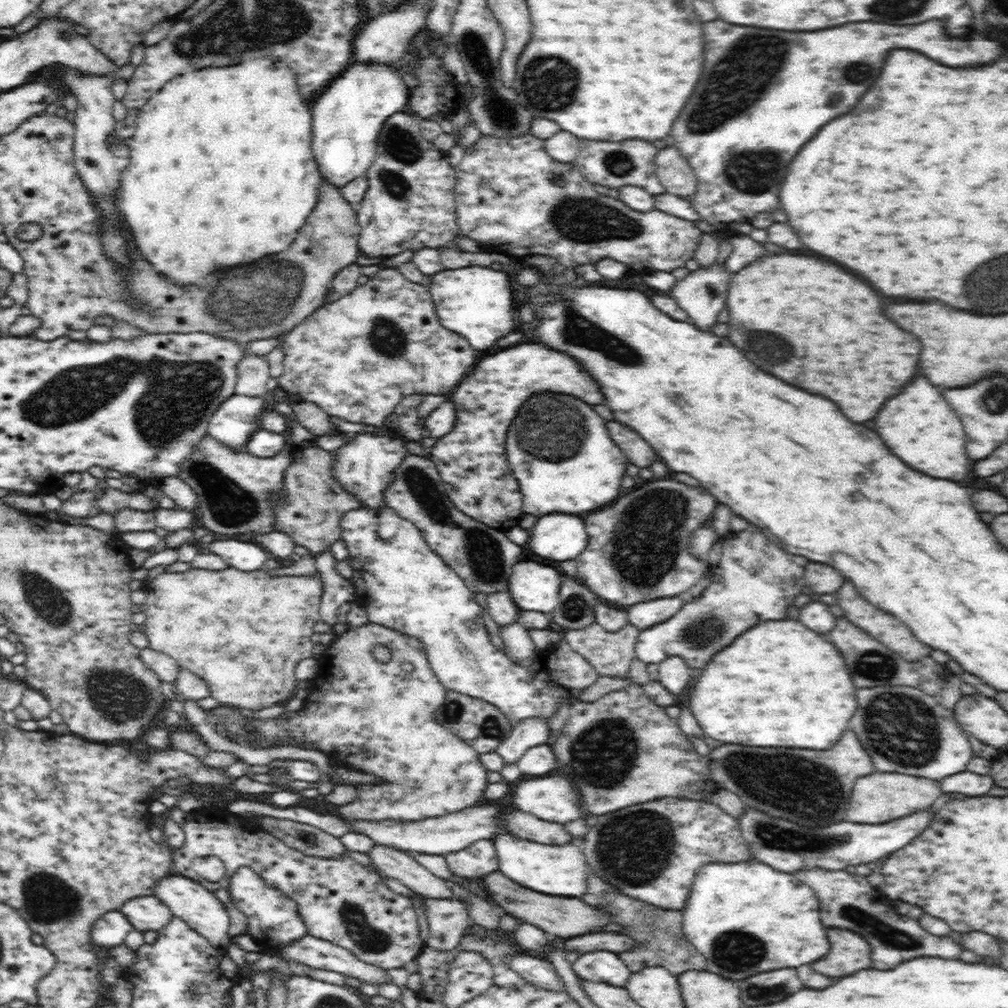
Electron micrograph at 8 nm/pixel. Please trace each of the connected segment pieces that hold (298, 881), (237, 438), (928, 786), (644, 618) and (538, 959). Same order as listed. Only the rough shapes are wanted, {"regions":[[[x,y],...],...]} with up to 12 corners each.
{"regions":[[[215,807],[187,814],[173,873],[248,866],[308,935],[377,969],[423,952],[412,900],[348,855],[308,856]],[[235,392],[210,417],[208,435],[243,450],[260,428],[262,396]],[[906,774],[858,778],[846,820],[880,824],[926,810],[940,781]],[[658,598],[625,608],[628,622],[646,630],[674,616],[688,599]],[[510,956],[511,968],[528,982],[567,992],[556,969],[542,956]]]}

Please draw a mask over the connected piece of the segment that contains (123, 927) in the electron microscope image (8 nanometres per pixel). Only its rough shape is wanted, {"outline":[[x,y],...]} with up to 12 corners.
{"outline":[[120,910],[93,925],[91,942],[102,949],[122,945],[132,930]]}

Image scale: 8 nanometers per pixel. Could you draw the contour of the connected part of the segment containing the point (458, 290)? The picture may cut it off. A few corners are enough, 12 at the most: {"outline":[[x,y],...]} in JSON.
{"outline":[[506,272],[431,276],[440,324],[486,350],[514,330]]}

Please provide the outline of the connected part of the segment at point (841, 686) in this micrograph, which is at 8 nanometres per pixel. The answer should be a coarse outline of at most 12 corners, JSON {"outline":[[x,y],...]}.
{"outline":[[768,620],[689,708],[728,744],[828,750],[856,712],[842,654]]}

